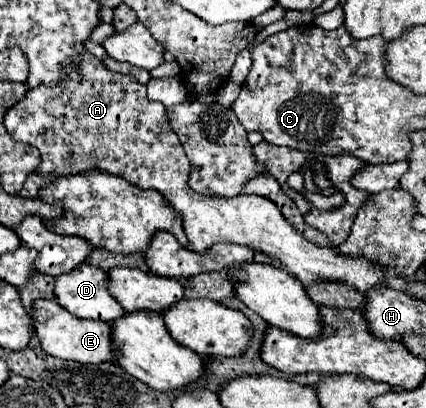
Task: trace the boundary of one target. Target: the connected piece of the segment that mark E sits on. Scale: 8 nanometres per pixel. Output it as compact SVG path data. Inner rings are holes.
M37 299L33 303L33 327L41 341L41 347L45 353L59 357L59 359L73 359L85 365L101 365L101 363L115 363L117 355L113 353L113 337L111 337L111 325L103 321L89 321L79 319L71 315L65 307L59 303Z

